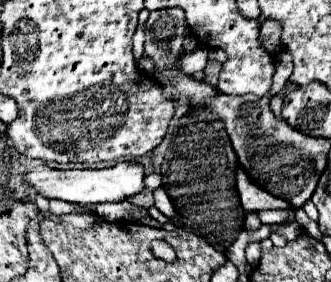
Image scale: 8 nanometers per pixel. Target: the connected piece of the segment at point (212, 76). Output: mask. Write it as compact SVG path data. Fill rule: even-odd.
M209 61L207 67L205 67L205 81L207 81L209 85L215 87L215 85L217 85L219 71L221 71L221 63L217 63L217 61Z

